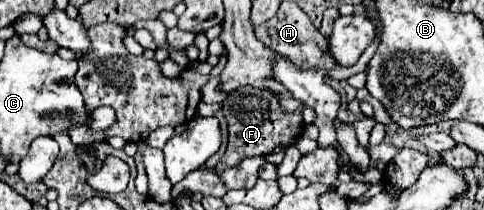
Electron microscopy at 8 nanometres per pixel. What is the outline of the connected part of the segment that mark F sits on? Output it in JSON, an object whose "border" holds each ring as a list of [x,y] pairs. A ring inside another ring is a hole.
{"border":[[[242,86],[230,92],[228,98],[222,102],[222,112],[228,122],[228,148],[216,164],[216,170],[220,172],[238,166],[244,158],[268,156],[278,144],[292,144],[304,126],[300,110],[284,112],[272,92],[256,86]]]}

